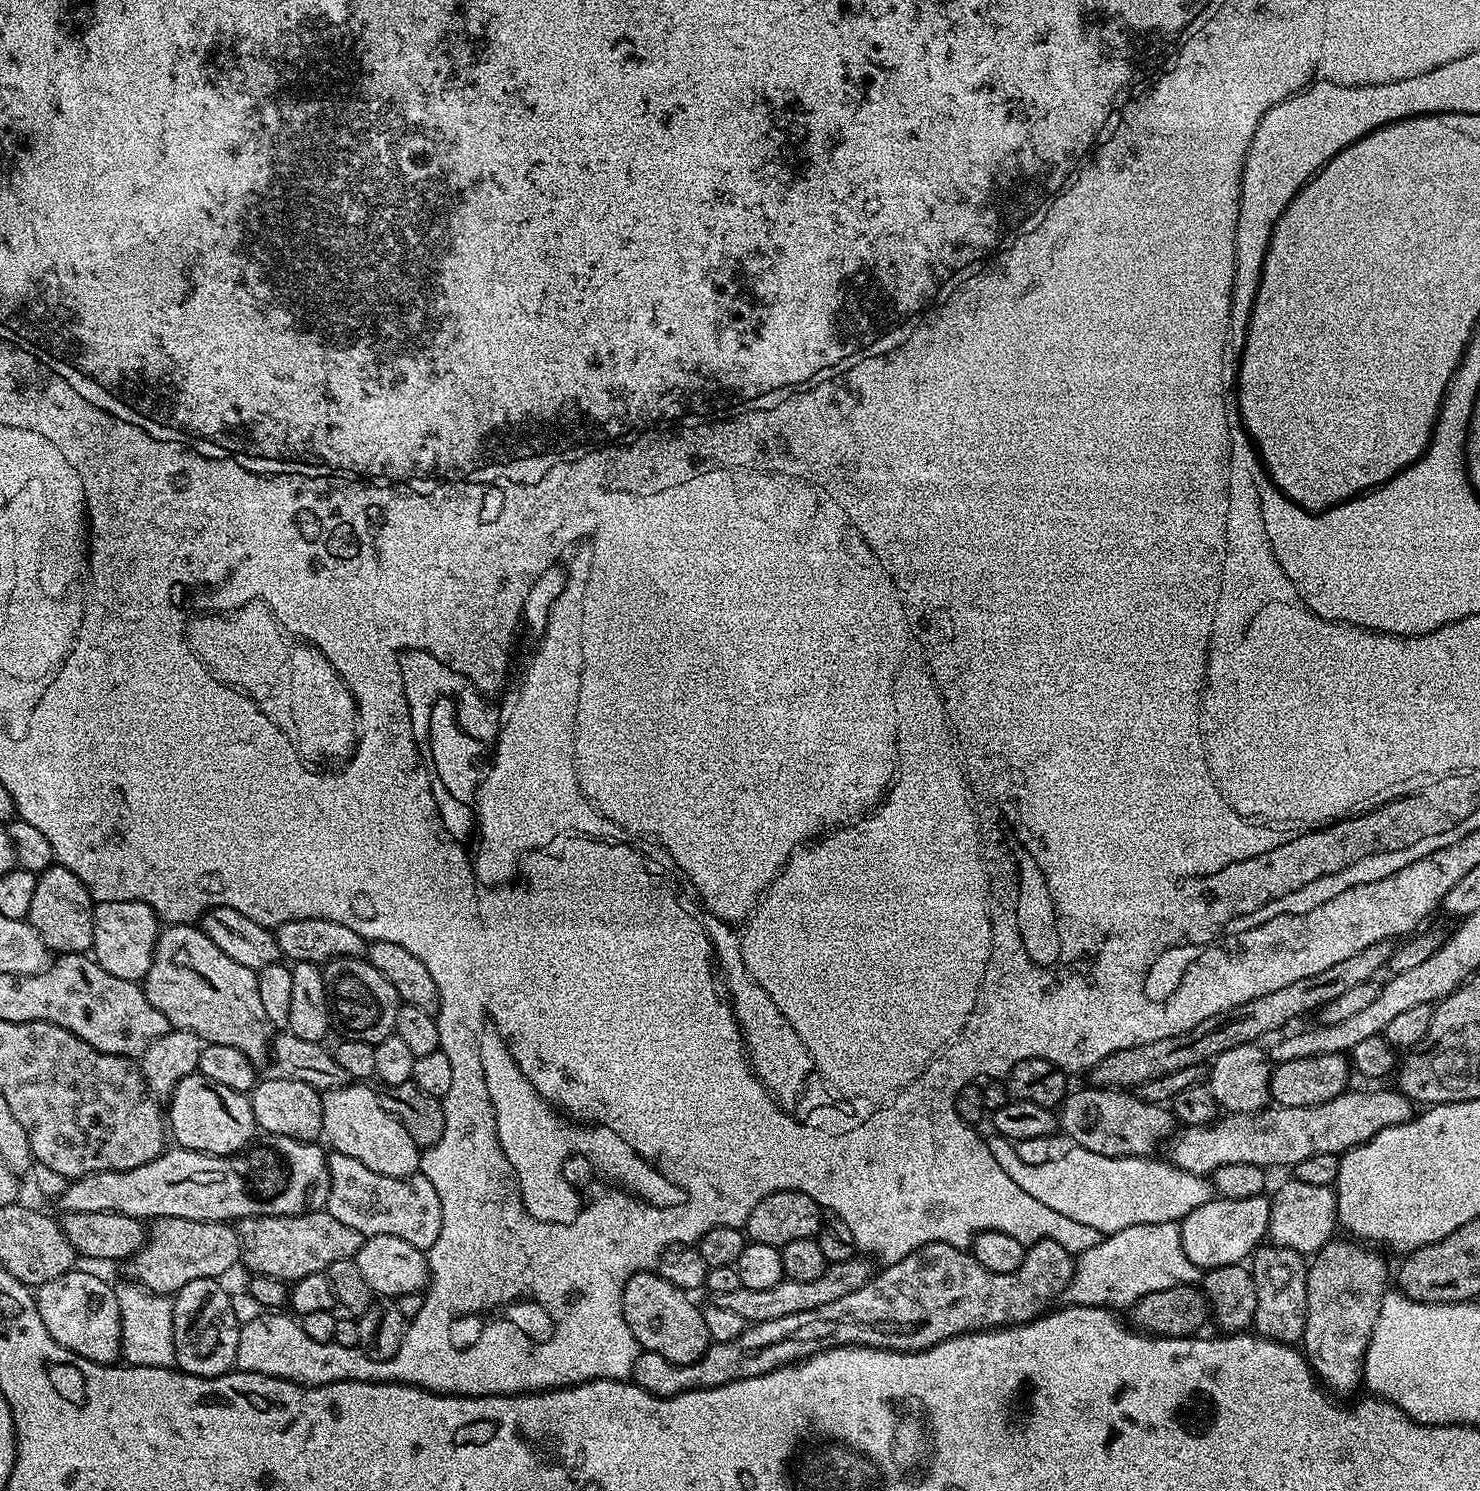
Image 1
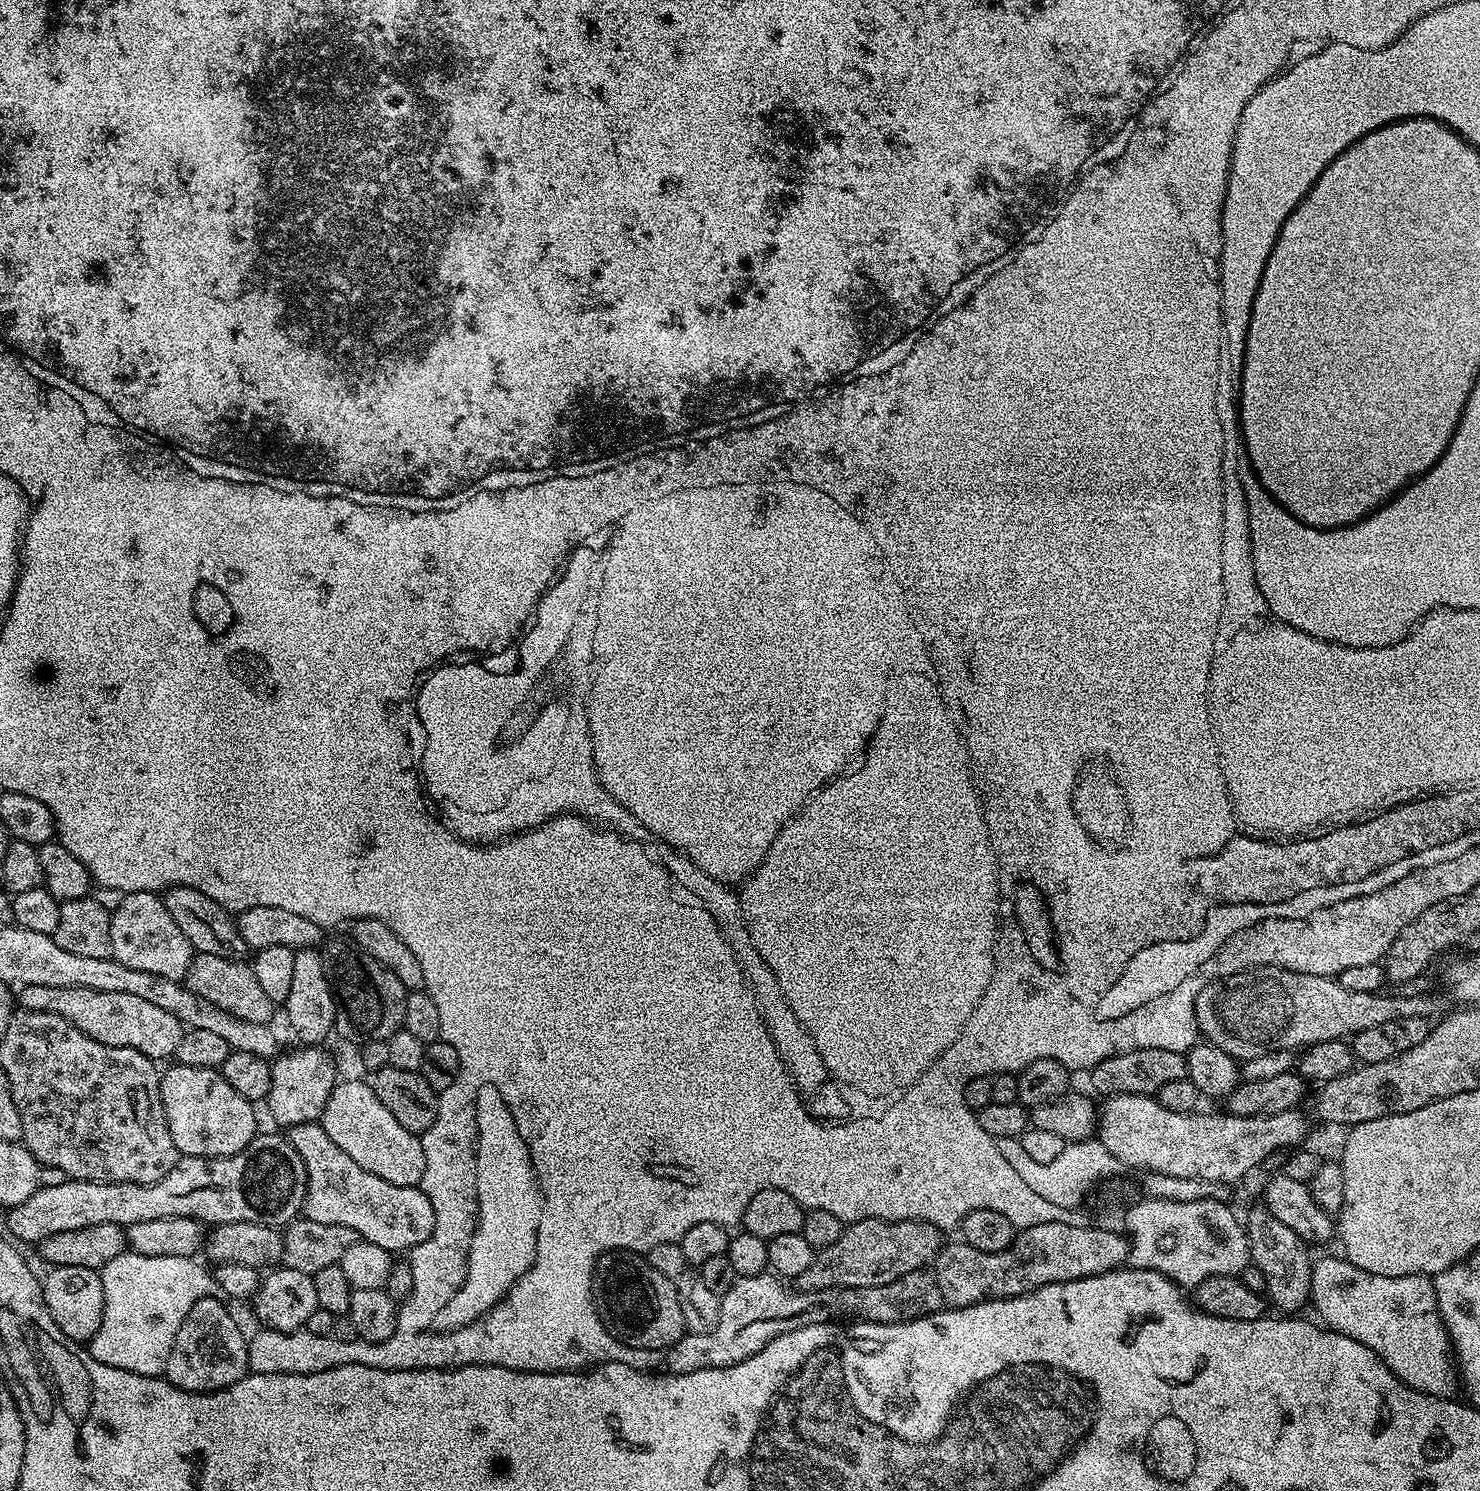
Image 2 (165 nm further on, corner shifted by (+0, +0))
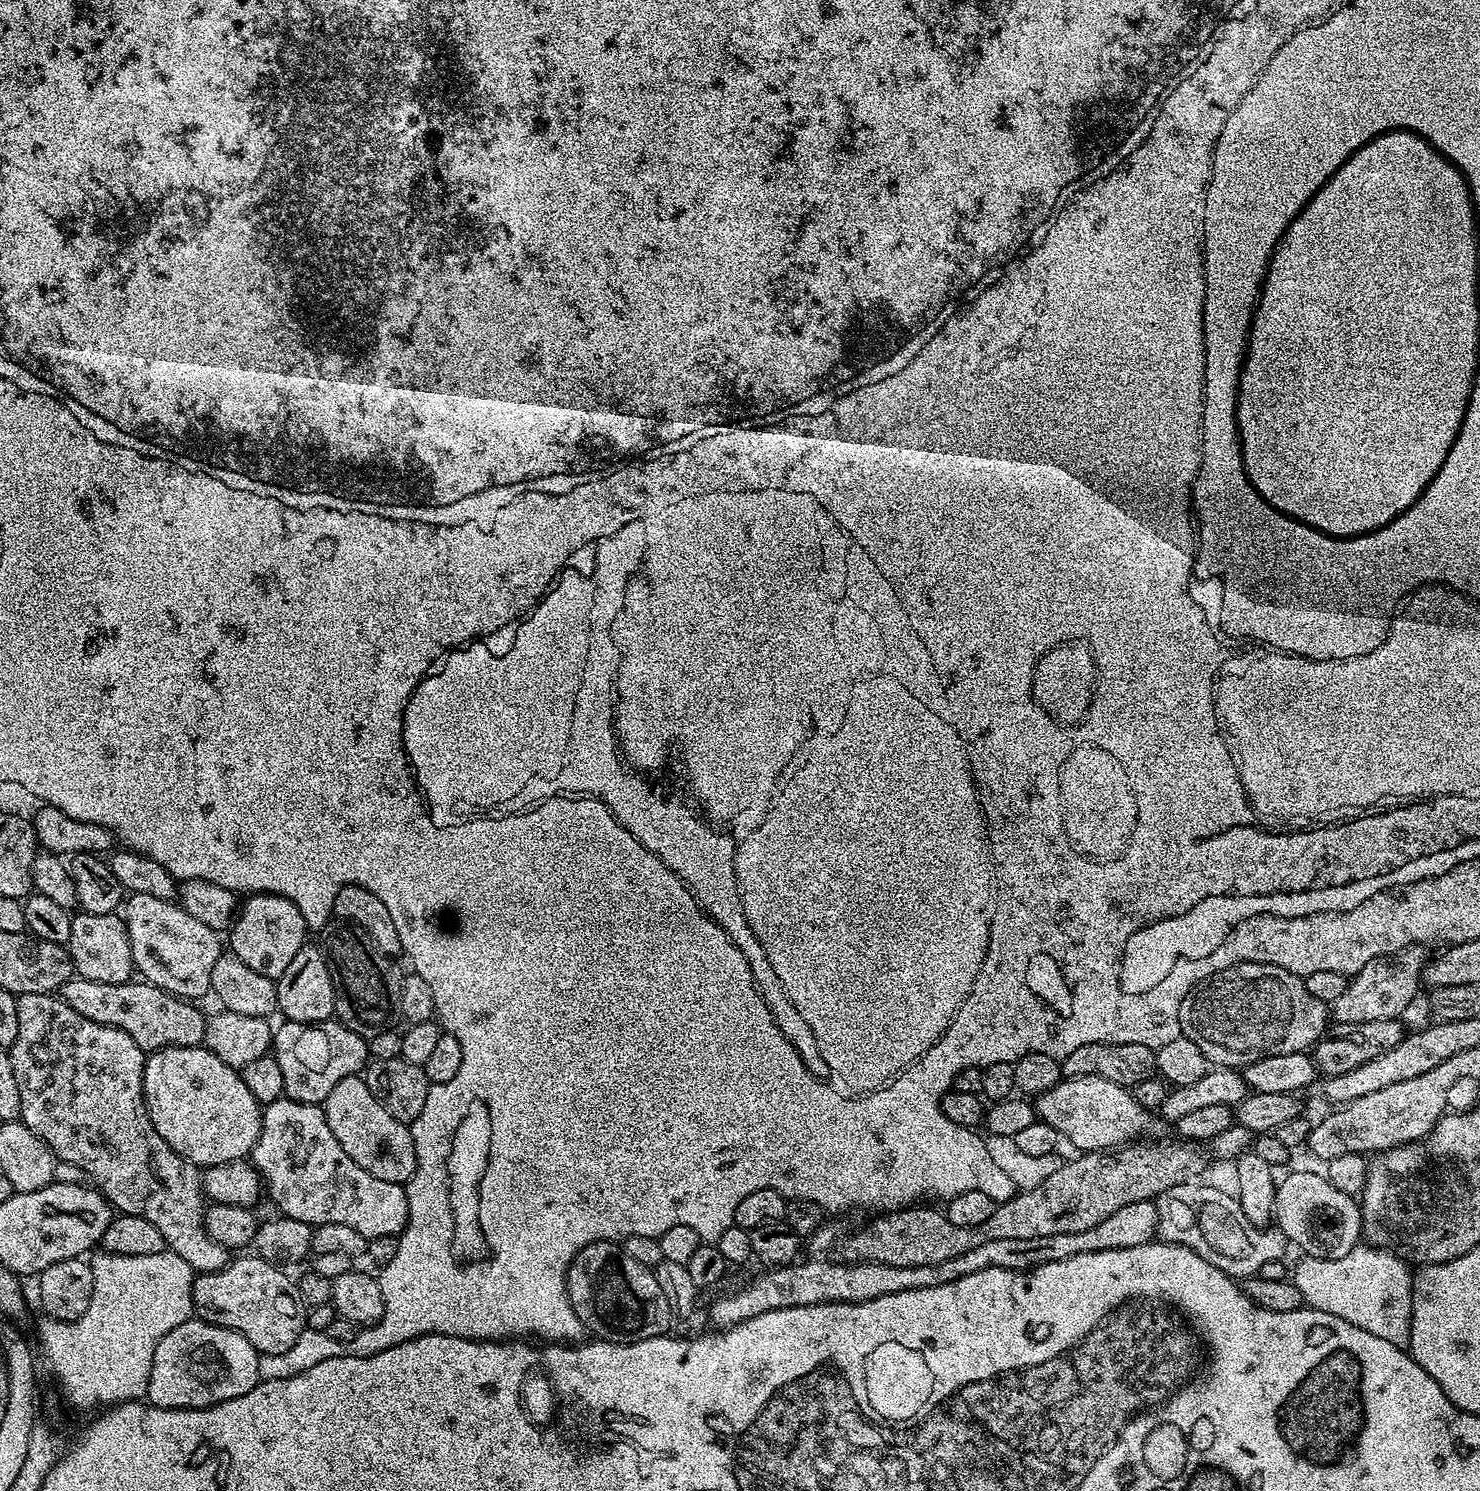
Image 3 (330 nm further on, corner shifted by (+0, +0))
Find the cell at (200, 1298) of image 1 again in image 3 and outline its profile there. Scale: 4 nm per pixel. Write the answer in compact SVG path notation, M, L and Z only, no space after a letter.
M199 1318L182 1322L182 1326L174 1326L162 1342L158 1342L158 1350L154 1350L154 1366L150 1370L147 1403L159 1408L209 1408L218 1402L226 1402L230 1398L242 1398L261 1381L258 1374L258 1362L261 1353L242 1335L229 1328L211 1324Z

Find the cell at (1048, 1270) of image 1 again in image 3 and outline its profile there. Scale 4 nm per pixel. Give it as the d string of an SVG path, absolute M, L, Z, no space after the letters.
M1147 1200L1146 1202L1134 1202L1130 1206L1122 1206L1122 1210L1118 1210L1115 1214L1110 1214L1110 1218L1106 1218L1106 1222L1098 1222L1098 1226L1090 1226L1090 1230L1082 1230L1078 1234L1050 1234L1050 1238L998 1238L998 1242L986 1242L983 1246L977 1246L974 1250L966 1250L966 1254L962 1254L958 1258L950 1258L950 1262L938 1262L938 1266L886 1266L885 1264L870 1264L867 1262L839 1262L835 1264L832 1260L824 1260L828 1258L812 1258L816 1260L801 1259L795 1264L787 1264L785 1268L773 1268L771 1270L761 1271L761 1276L756 1276L749 1282L745 1288L740 1288L737 1292L732 1292L729 1296L724 1296L721 1300L716 1300L712 1304L712 1309L709 1310L708 1316L716 1323L717 1329L723 1330L732 1327L733 1324L741 1324L750 1318L758 1318L758 1314L766 1314L770 1310L782 1310L783 1308L793 1308L794 1306L814 1306L815 1304L857 1304L858 1302L870 1302L874 1298L882 1298L886 1294L898 1294L902 1290L922 1290L930 1286L942 1286L946 1282L954 1282L963 1276L974 1274L978 1270L986 1270L987 1268L1005 1268L1006 1270L1014 1270L1015 1272L1027 1272L1038 1267L1046 1262L1058 1262L1066 1258L1074 1258L1074 1254L1090 1254L1098 1250L1126 1250L1130 1246L1142 1246L1143 1244L1151 1244L1158 1236L1158 1210L1156 1209L1155 1200Z

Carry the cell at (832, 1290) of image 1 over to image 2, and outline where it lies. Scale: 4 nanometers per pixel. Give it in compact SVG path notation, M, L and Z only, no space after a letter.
M854 1220L845 1227L842 1238L834 1246L826 1246L817 1252L814 1262L804 1273L798 1274L794 1284L802 1292L821 1292L831 1288L865 1288L886 1286L922 1266L926 1266L940 1253L946 1243L945 1233L921 1220Z

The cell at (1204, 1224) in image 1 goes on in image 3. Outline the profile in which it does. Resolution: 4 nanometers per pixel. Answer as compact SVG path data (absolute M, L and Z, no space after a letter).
M1292 1172L1278 1184L1278 1227L1289 1241L1301 1248L1304 1256L1314 1258L1343 1258L1362 1240L1362 1221L1357 1197L1342 1194L1329 1182L1327 1175L1316 1172Z

